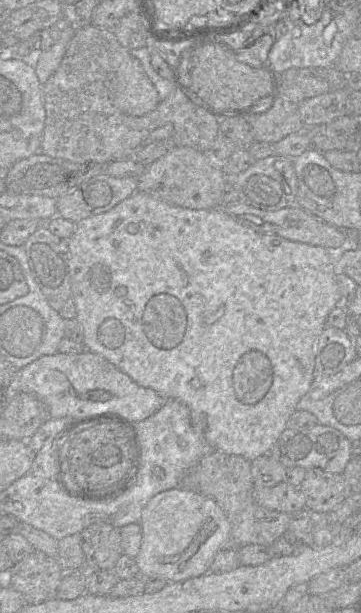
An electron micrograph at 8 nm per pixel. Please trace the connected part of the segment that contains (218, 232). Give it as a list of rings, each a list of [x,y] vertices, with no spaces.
[[[138,191],[111,210],[75,223],[74,233],[67,242],[71,292],[86,350],[106,359],[138,385],[151,388],[166,400],[183,402],[189,408],[193,426],[203,434],[213,450],[241,456],[249,462],[268,454],[286,430],[290,416],[297,410],[299,400],[307,393],[315,377],[316,346],[327,316],[336,306],[342,305],[334,253],[321,246],[258,233],[240,224],[221,207],[188,209]]]

